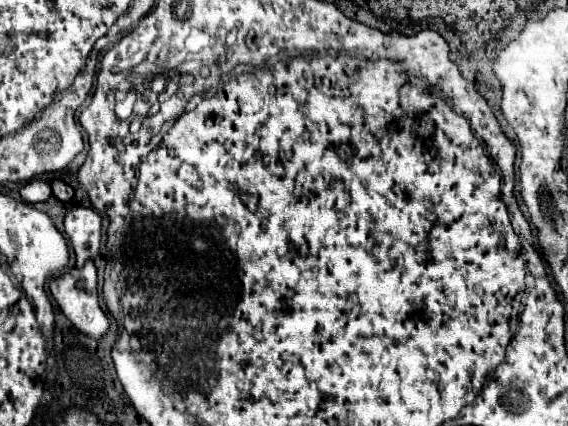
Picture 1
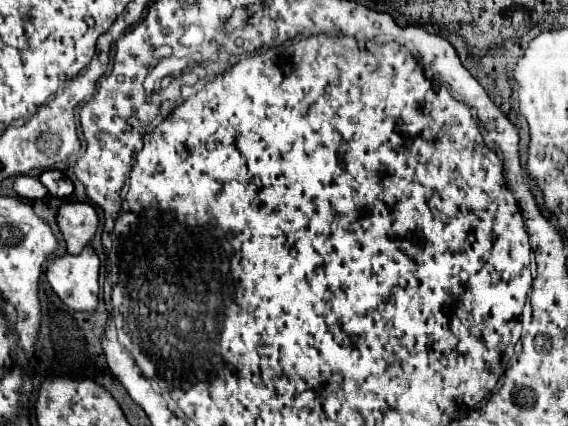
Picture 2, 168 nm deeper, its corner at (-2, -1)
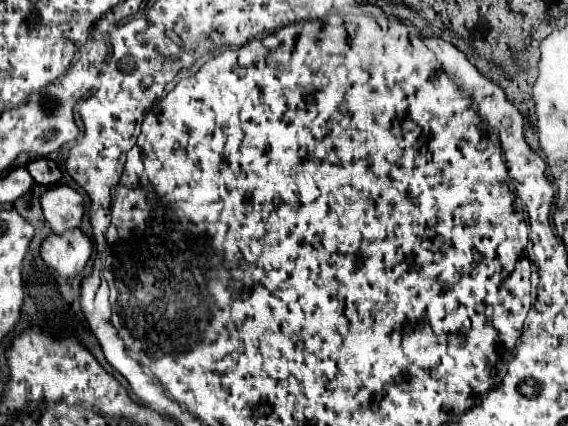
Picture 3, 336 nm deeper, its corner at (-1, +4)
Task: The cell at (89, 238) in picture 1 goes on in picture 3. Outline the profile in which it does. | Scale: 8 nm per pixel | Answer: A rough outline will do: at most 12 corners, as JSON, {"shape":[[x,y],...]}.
{"shape":[[56,186],[42,194],[54,234],[80,228],[84,198]]}

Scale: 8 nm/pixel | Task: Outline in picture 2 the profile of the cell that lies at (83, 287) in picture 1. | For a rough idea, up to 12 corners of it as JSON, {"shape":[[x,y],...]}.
{"shape":[[91,245],[47,265],[47,281],[75,311],[95,311],[99,259]]}

